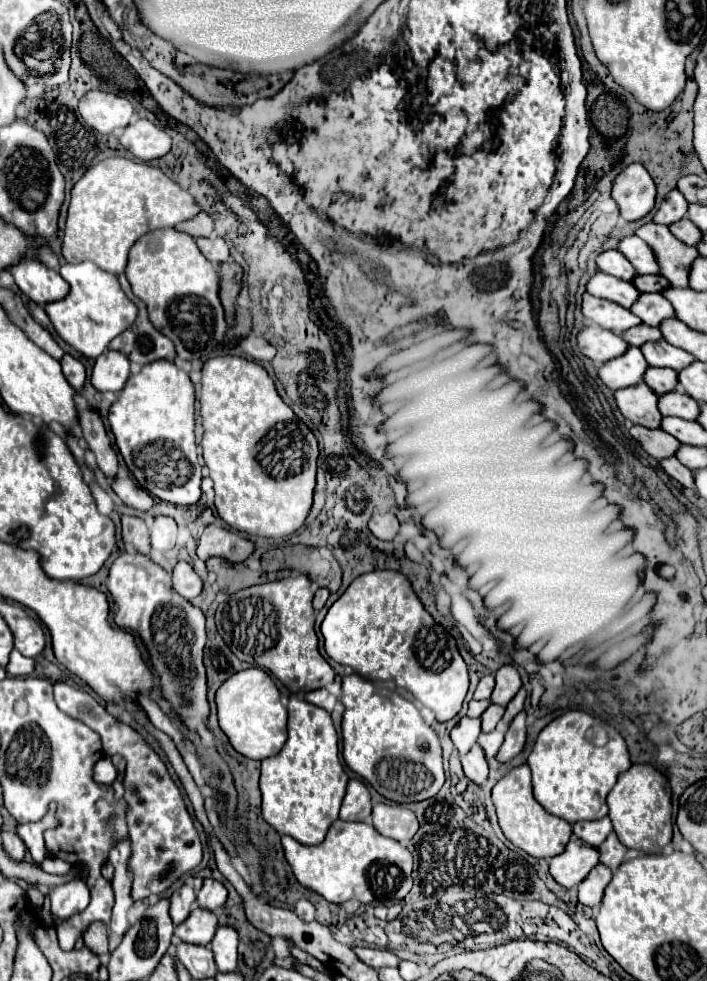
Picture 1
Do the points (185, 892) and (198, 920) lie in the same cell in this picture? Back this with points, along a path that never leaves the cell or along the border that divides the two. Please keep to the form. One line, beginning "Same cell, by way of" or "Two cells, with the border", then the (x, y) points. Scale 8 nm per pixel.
Two cells, with the border (174, 926), (183, 924), (185, 922), (185, 919), (189, 917), (191, 911), (197, 905)

